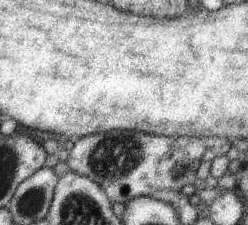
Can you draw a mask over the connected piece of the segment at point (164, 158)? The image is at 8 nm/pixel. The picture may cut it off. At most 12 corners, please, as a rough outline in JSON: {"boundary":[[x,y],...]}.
{"boundary":[[112,130],[75,139],[70,170],[111,202],[197,180],[227,138]]}

